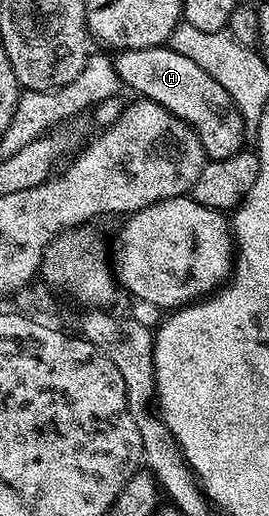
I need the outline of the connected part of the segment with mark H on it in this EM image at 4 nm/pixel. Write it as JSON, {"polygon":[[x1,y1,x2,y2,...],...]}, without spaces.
{"polygon":[[169,45,120,51,113,62,124,88,132,87,136,96,160,103,195,130,208,160,233,157,244,150,243,118,233,97,229,97,229,93,201,69,201,65,189,61,189,57,177,53]]}

